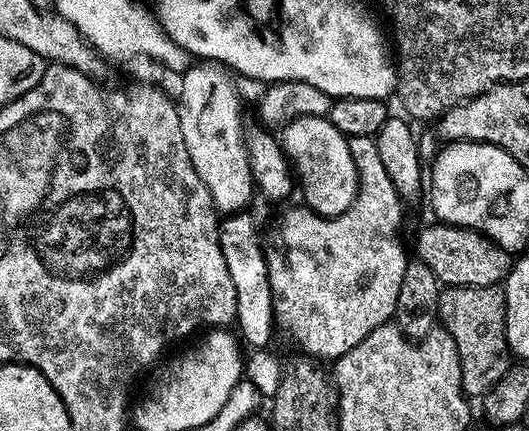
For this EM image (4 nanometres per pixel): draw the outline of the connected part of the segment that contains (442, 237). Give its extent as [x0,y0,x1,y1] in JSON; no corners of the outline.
[417,221,513,289]

